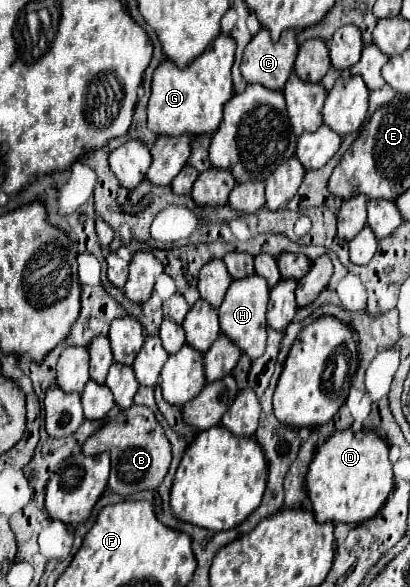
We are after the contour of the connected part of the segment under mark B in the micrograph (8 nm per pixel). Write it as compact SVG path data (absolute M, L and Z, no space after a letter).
M132 406L128 410L120 410L118 416L104 424L96 434L92 434L84 446L82 452L86 456L94 456L100 452L110 452L112 456L112 470L108 486L112 492L128 496L142 490L154 490L166 476L170 468L170 442L164 436L162 426L158 424L154 412L148 406Z

